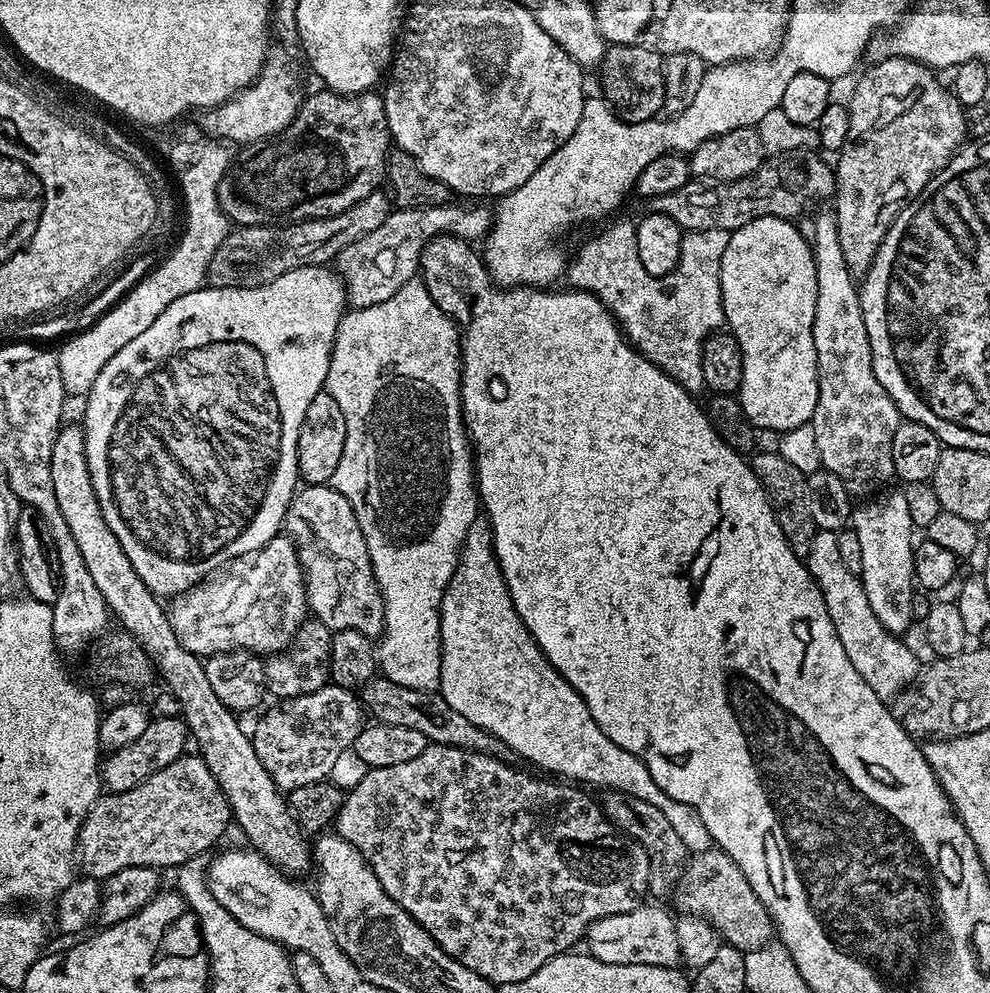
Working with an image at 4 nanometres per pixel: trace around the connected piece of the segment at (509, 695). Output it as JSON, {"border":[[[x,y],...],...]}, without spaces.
{"border":[[[487,523],[473,524],[464,540],[460,562],[440,603],[440,640],[441,680],[438,691],[454,710],[458,710],[474,726],[497,736],[508,749],[530,763],[569,776],[564,777],[569,781],[586,780],[590,784],[601,784],[604,790],[625,792],[634,798],[648,800],[658,806],[662,814],[666,814],[674,830],[678,830],[682,842],[686,842],[689,853],[705,852],[710,847],[702,818],[698,818],[690,806],[665,796],[642,761],[602,732],[578,690],[560,676],[560,671],[548,661],[536,639],[529,634],[526,621],[512,605],[504,575],[500,573],[500,564],[492,550],[492,533]]]}

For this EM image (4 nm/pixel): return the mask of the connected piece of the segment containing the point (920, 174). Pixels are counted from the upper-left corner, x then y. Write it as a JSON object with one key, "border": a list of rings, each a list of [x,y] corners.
{"border":[[[952,90],[928,92],[904,120],[896,120],[896,124],[884,128],[872,144],[864,144],[860,152],[852,152],[852,160],[848,160],[848,156],[838,156],[834,166],[834,215],[838,242],[853,277],[862,278],[867,274],[880,244],[900,213],[960,151],[968,132],[964,113],[965,106]]]}

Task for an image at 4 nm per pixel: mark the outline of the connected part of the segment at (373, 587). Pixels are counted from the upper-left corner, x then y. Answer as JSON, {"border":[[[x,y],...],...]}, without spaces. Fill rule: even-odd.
{"border":[[[328,484],[301,487],[292,497],[292,504],[288,508],[286,528],[291,539],[298,545],[299,557],[303,563],[305,560],[308,566],[308,572],[306,568],[306,599],[311,611],[315,615],[321,615],[319,619],[322,624],[326,625],[331,632],[354,629],[369,638],[379,637],[384,630],[384,598],[380,592],[376,575],[372,573],[369,548],[366,546],[360,524],[357,522],[356,511],[353,510],[351,499],[341,494],[337,487]],[[336,592],[354,592],[354,596],[350,596],[352,602],[336,600],[336,596],[338,596]]]}

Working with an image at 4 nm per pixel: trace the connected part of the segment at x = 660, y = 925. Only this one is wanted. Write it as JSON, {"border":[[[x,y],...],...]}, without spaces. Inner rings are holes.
{"border":[[[649,902],[626,914],[614,914],[606,918],[598,918],[588,928],[586,937],[587,951],[602,962],[610,962],[614,966],[666,966],[675,968],[681,963],[678,950],[678,930],[673,913],[664,908],[655,908]]]}

